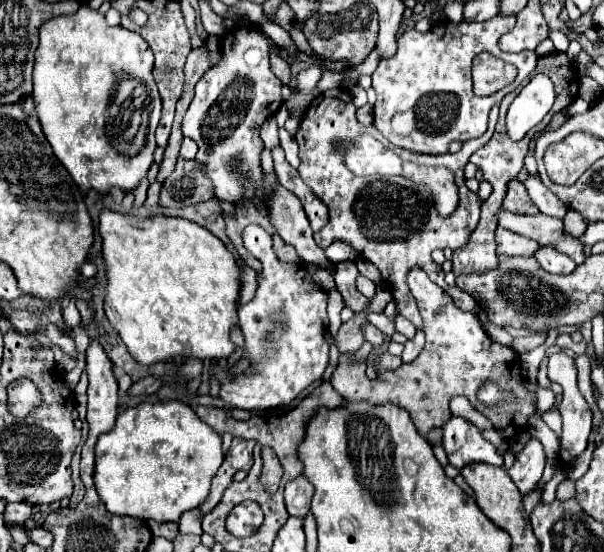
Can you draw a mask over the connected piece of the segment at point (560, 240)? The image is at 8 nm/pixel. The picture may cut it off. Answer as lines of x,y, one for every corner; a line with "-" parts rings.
502,211
498,215
498,225
504,229
510,229
514,233
520,233
528,239
534,239
540,245
550,245
550,247
558,249
560,253
566,253
568,257
572,257
576,263
584,263
584,259
586,259
584,245
580,243
580,239
564,233
562,219
554,219
544,213
516,215
516,213

